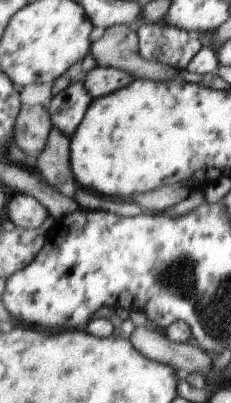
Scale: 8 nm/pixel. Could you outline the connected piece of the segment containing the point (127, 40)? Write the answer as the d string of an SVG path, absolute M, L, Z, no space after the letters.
M125 24L108 27L97 41L93 41L91 57L96 66L127 71L134 79L158 82L179 76L179 70L171 65L139 57L138 34L135 29Z

